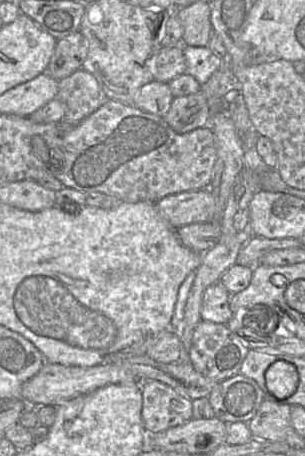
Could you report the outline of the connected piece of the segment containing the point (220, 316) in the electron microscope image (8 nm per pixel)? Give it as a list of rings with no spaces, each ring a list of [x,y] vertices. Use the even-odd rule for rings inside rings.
[[[220,283],[209,286],[202,298],[201,319],[226,324],[234,315],[230,309],[231,294]]]

